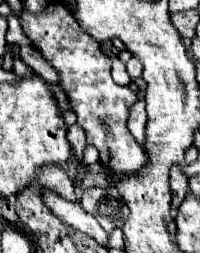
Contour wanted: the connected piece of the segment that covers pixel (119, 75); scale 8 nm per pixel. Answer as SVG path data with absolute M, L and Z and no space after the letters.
M117 57L112 60L112 77L119 85L128 85L131 83L131 78L126 70L126 66Z

